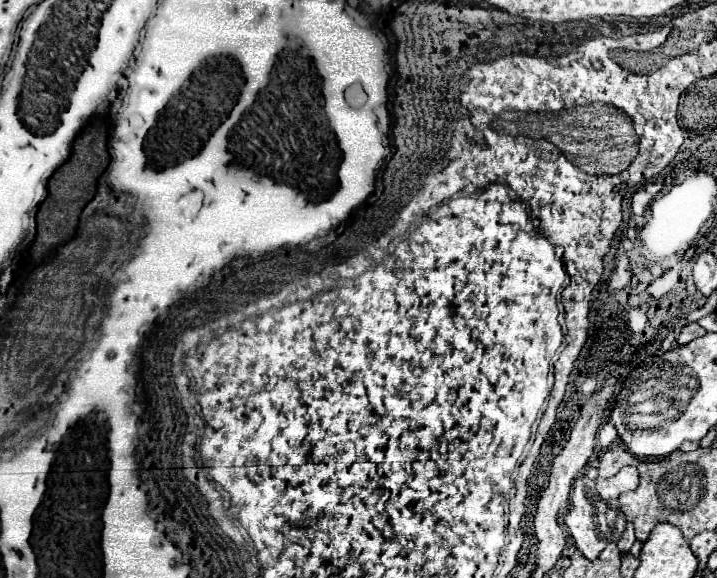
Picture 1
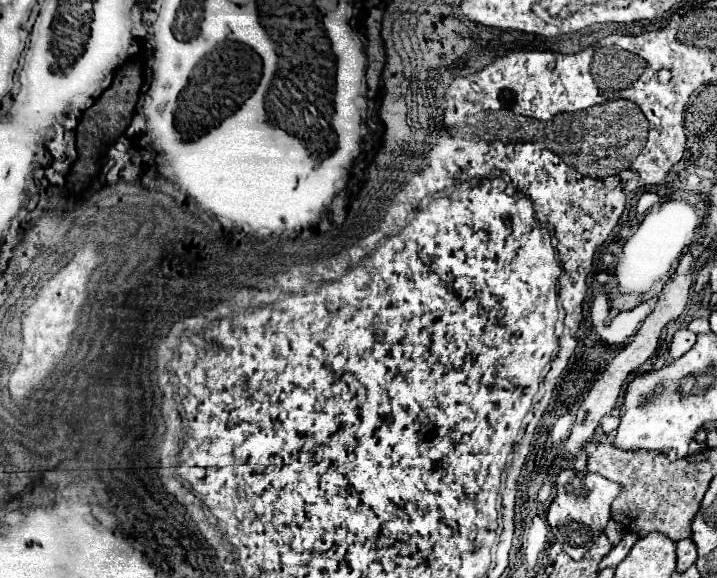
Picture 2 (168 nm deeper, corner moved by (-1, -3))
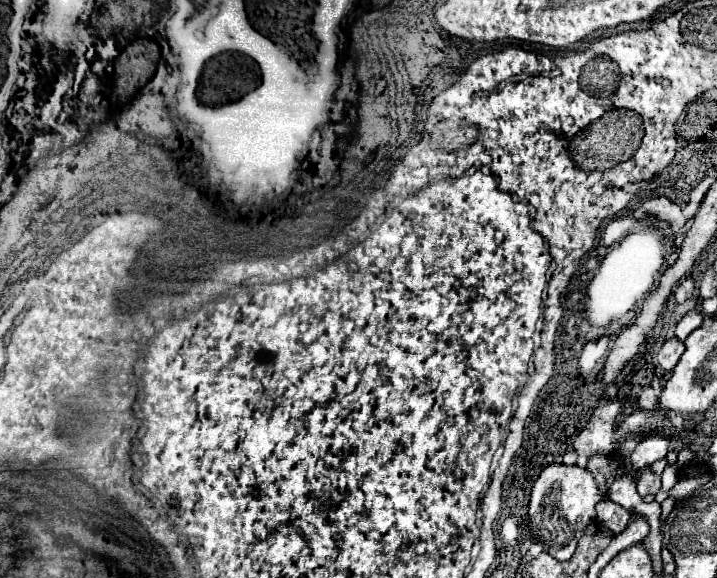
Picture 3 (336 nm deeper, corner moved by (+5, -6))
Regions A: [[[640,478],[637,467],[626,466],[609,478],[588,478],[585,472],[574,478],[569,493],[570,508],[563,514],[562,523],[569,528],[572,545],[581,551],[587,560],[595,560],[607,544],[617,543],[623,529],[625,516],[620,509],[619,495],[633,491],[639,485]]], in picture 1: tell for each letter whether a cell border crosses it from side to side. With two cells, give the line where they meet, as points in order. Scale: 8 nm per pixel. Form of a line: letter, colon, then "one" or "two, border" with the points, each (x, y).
A: one

